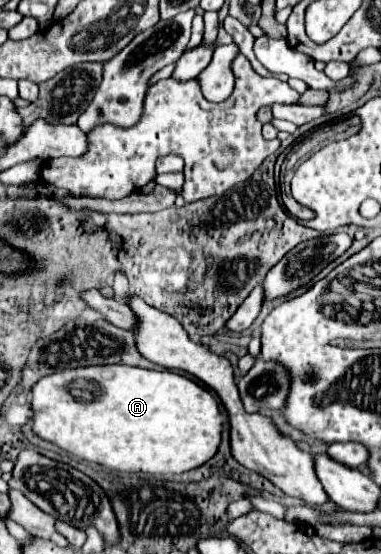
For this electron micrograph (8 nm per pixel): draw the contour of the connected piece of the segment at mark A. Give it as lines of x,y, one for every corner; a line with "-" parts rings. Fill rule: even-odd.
87,366
41,378
31,390
37,436
57,444
77,458
101,464
115,472
183,474
203,466
221,444
223,412
213,392
187,376
167,370
143,370
133,366

